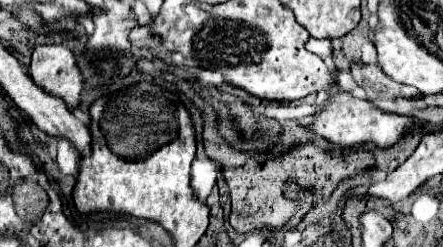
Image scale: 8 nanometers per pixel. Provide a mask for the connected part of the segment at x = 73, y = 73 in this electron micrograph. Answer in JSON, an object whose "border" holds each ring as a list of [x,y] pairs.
{"border":[[[37,45],[31,55],[29,73],[47,93],[61,97],[71,109],[79,105],[81,71],[75,53],[61,45]]]}

